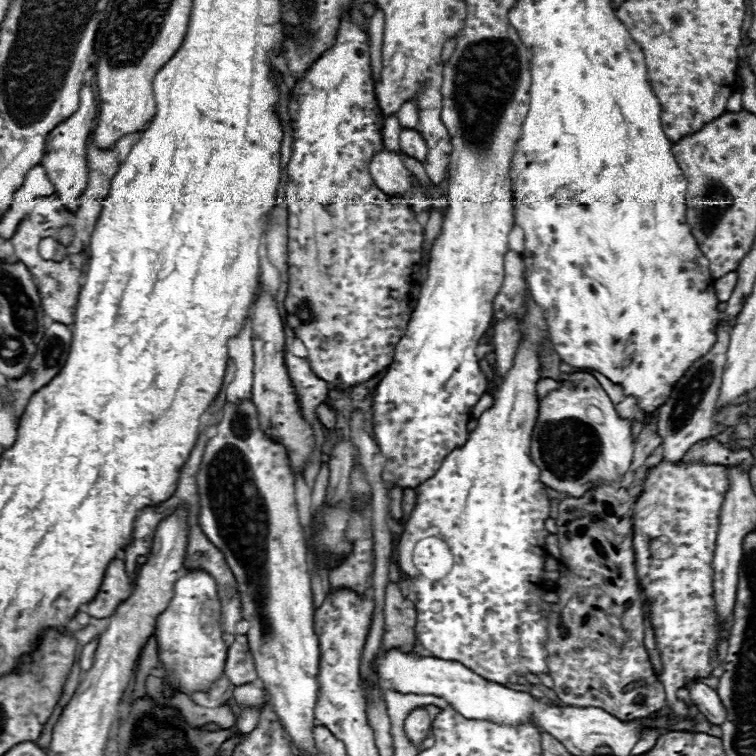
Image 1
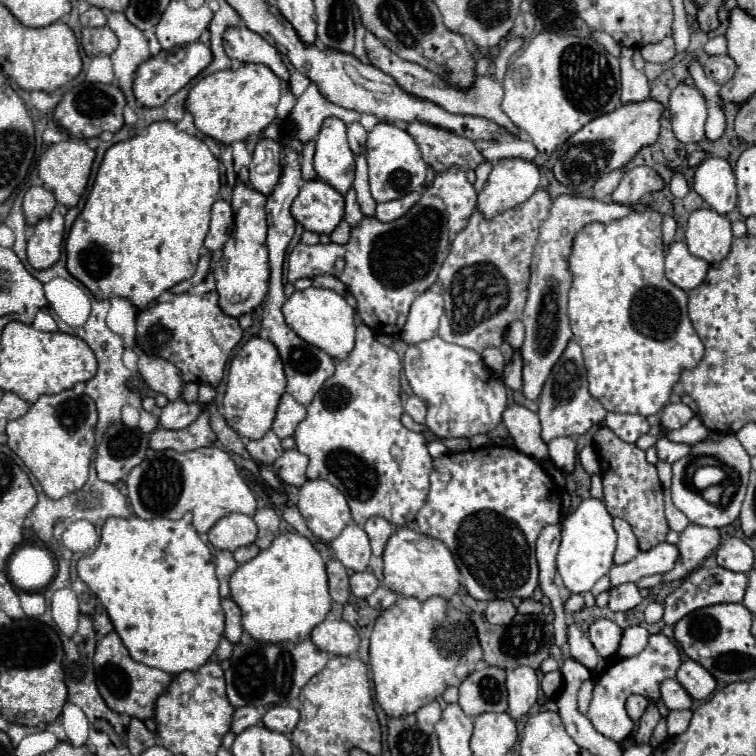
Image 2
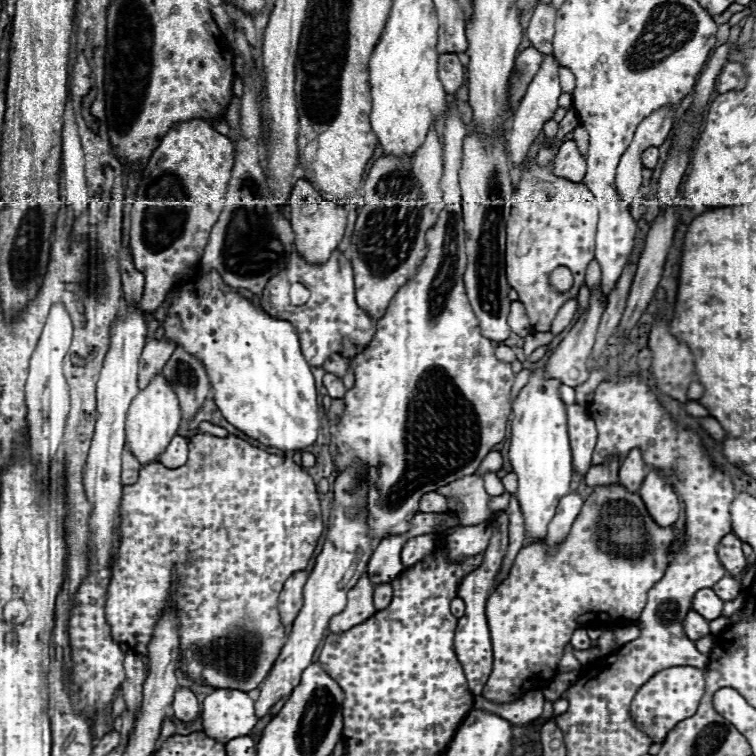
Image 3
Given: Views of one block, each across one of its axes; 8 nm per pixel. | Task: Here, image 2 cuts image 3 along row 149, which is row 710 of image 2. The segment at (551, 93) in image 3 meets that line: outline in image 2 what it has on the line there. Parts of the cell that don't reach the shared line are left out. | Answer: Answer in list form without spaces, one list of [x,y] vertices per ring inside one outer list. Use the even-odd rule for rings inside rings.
[[[520,666],[514,670],[506,670],[506,686],[508,686],[508,700],[510,700],[510,716],[514,720],[526,716],[530,708],[536,704],[538,698],[538,678],[536,670],[528,666]]]

